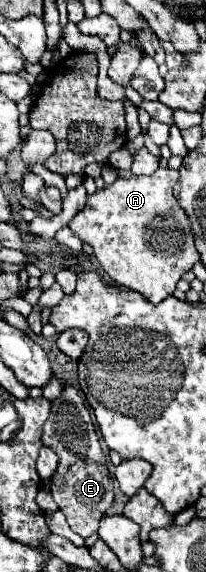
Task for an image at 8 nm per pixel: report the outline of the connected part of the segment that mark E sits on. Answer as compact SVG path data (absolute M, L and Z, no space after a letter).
M65 387L61 397L53 401L51 415L43 425L43 445L59 455L59 467L51 477L51 495L65 513L69 527L87 539L97 533L99 521L113 503L113 479L107 471L107 459L99 445L85 397L75 387Z

